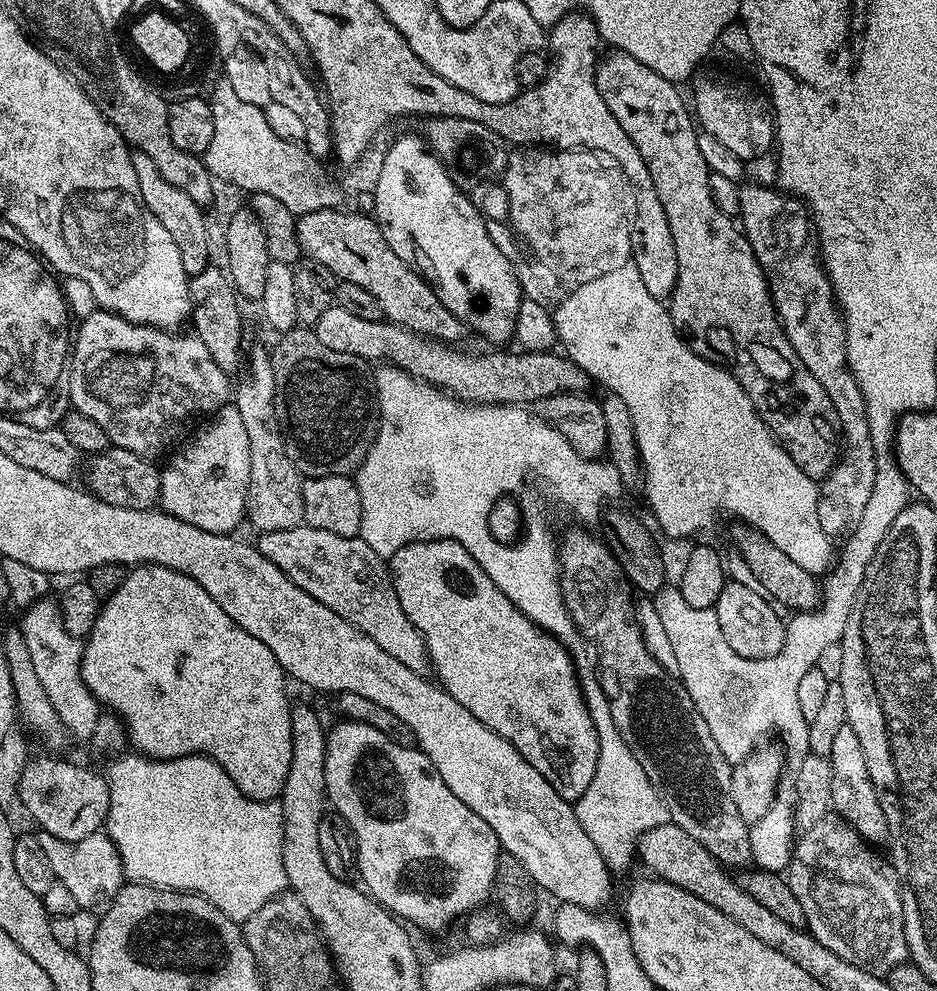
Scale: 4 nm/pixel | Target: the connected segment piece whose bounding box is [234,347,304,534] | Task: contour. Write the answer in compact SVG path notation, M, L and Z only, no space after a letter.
M256 348L246 356L248 377L244 384L235 385L234 403L242 422L246 426L246 438L250 438L250 486L248 487L248 507L246 520L257 528L257 533L290 530L304 524L304 507L302 506L302 473L296 469L284 445L284 433L280 430L280 419L276 416L276 387L274 370L269 349Z

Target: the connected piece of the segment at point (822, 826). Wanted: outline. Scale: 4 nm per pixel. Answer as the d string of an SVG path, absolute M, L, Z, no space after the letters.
M829 814L816 821L804 836L795 841L786 879L794 898L806 914L806 928L826 950L834 950L838 958L846 958L867 972L887 974L909 959L904 933L904 915L900 901L900 880L891 863L879 856L877 849L856 833L841 816Z

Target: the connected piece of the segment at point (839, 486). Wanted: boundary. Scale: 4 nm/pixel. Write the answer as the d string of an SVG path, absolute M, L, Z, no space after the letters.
M745 183L740 188L740 210L738 224L744 236L754 250L754 258L762 266L768 277L768 289L776 307L782 330L786 338L790 338L790 346L794 346L794 354L802 358L802 366L818 378L822 390L826 390L826 398L830 398L835 423L842 433L842 451L836 465L828 471L828 475L819 481L820 497L816 503L818 510L818 526L830 537L847 537L854 531L862 518L862 510L866 510L866 502L870 502L870 490L874 490L876 477L876 448L870 438L870 426L866 414L866 398L854 378L848 365L846 354L846 334L844 318L832 295L832 283L828 281L828 273L824 271L820 245L814 235L814 221L803 200L775 187L763 188L760 184Z

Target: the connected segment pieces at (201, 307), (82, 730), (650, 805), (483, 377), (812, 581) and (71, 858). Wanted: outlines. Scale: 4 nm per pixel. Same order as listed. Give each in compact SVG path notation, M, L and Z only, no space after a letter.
M209 266L204 268L196 276L191 277L188 281L188 293L190 294L190 302L192 303L192 314L190 324L193 324L194 334L202 342L202 346L206 346L206 350L210 350L210 358L214 358L214 362L218 362L218 366L229 374L235 374L241 371L242 361L245 359L245 349L240 349L244 344L244 320L240 317L240 304L236 294L236 287L229 280L227 271L223 267L215 268Z
M55 599L36 600L30 607L23 609L21 616L24 617L18 621L18 627L22 632L22 638L26 640L26 650L30 650L30 662L34 662L34 674L38 674L38 682L42 682L46 698L50 698L50 706L54 706L54 714L58 714L61 729L65 733L69 732L76 740L91 741L94 726L98 726L102 706L82 682L84 646L81 637L66 630L59 603Z
M581 675L579 681L594 730L598 734L598 766L590 786L586 786L586 794L575 801L576 817L582 830L590 834L590 842L598 846L598 854L602 854L605 866L619 874L631 866L632 860L634 864L636 842L641 832L669 823L668 811L656 793L656 787L650 778L646 778L646 770L642 770L630 746L622 742L622 734L618 734L614 718L610 718L610 706L599 679L595 675Z
M333 306L318 318L314 326L314 331L318 342L323 342L325 346L330 346L330 350L338 350L341 354L354 354L358 358L369 362L387 362L389 365L401 368L404 372L409 372L416 379L439 388L441 392L455 396L457 400L464 401L465 404L503 404L505 406L533 406L549 400L554 394L563 392L579 392L581 394L589 391L590 377L581 370L574 361L569 360L563 354L555 351L546 352L504 352L508 350L496 350L493 356L471 356L468 352L459 352L459 347L451 343L443 342L438 338L428 339L420 335L419 332L410 332L407 328L402 328L398 324L385 322L383 319L367 320L358 318L358 314L350 314L350 310L339 306Z
M743 522L735 526L737 528L732 534L735 551L746 562L750 574L754 574L759 591L781 609L792 608L793 613L811 612L820 603L821 581L813 573L802 570L802 566L798 566L798 562L793 562L787 554L782 554L782 550L778 550L778 546L774 546L761 532Z
M99 831L78 842L66 842L40 832L38 839L46 854L46 862L50 862L53 877L62 886L66 886L66 890L70 890L81 913L93 912L93 917L99 918L106 910L110 910L118 890L126 883L126 877L124 863L120 860L118 850L108 835Z

